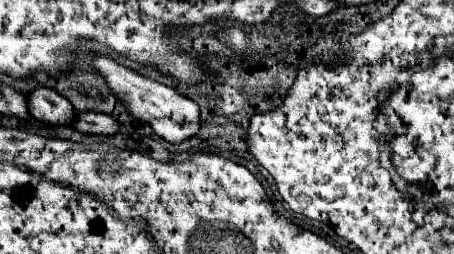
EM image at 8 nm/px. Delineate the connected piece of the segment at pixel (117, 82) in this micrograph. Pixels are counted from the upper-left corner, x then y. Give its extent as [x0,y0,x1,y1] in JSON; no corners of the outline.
[95,57,199,145]

